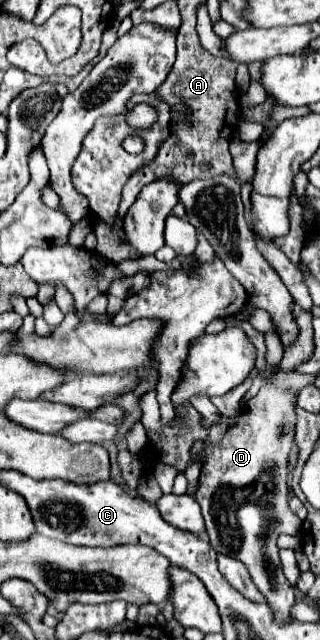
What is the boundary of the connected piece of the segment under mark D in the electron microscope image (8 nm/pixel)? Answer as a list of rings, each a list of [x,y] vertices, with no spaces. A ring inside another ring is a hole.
[[[249,322],[243,324],[251,344],[257,348],[255,370],[267,380],[255,398],[249,400],[247,412],[235,418],[221,418],[217,428],[201,428],[201,416],[189,406],[189,428],[179,428],[177,424],[163,426],[159,422],[159,404],[153,390],[147,390],[139,398],[143,410],[141,424],[157,450],[161,462],[179,468],[181,472],[191,464],[191,446],[195,440],[205,440],[207,450],[203,454],[201,468],[201,488],[195,500],[201,506],[205,518],[205,530],[209,544],[219,554],[235,554],[251,574],[251,580],[259,592],[267,598],[275,622],[287,624],[293,620],[291,606],[295,604],[295,590],[283,574],[283,564],[279,560],[277,538],[279,534],[299,534],[301,520],[289,508],[289,454],[295,446],[295,426],[297,426],[297,390],[277,386],[273,368],[267,366],[267,346],[265,336],[257,332]],[[239,552],[239,554],[237,554]]]

